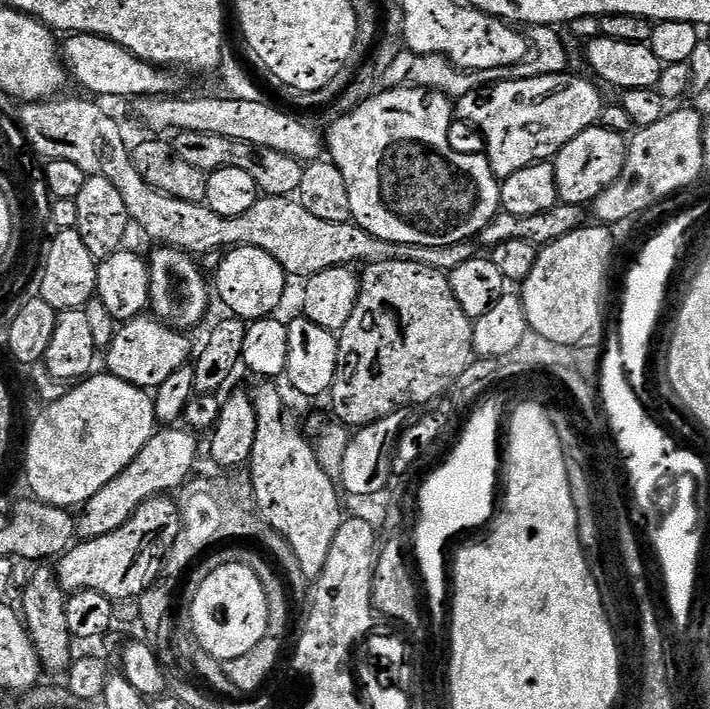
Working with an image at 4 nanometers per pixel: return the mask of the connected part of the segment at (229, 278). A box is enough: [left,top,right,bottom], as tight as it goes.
[214,246,290,322]

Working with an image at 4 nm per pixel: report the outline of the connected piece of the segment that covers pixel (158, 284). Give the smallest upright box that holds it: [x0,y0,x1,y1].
[148,246,210,330]

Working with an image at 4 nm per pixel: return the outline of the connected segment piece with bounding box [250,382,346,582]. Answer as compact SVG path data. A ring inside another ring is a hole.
M275 383L261 384L264 385L254 392L258 430L250 461L258 515L290 542L290 550L298 557L302 574L315 582L326 566L326 558L330 558L334 534L338 534L338 526L346 519L346 512L340 509L342 492L337 481L322 470L313 441L306 435L301 421L299 424L295 414L288 409L283 394L272 385Z

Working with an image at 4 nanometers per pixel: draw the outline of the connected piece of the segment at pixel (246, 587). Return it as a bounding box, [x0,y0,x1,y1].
[193,564,268,661]

